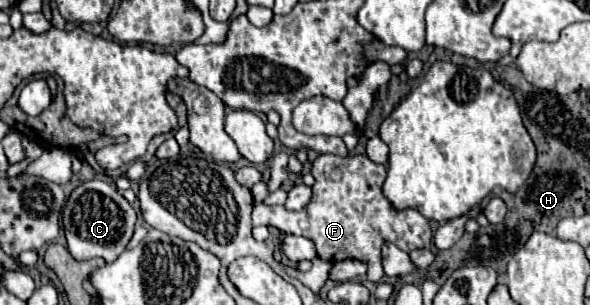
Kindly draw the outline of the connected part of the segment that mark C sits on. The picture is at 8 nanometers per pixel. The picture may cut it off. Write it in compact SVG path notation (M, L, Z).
M90 179L90 181L84 181L82 185L78 185L66 199L62 215L64 215L68 251L78 261L104 257L108 263L112 263L126 249L128 241L132 239L134 223L136 223L136 211L118 193L116 185L98 181L98 179Z

